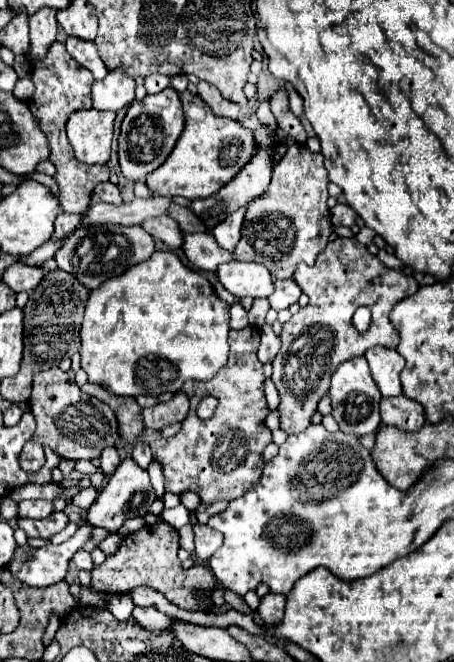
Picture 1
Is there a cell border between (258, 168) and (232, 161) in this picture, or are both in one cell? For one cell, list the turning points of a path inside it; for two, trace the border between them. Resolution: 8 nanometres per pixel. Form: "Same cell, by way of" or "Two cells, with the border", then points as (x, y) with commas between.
Two cells, with the border (231, 181), (243, 170), (243, 167), (247, 166), (247, 163), (251, 162), (259, 148)

